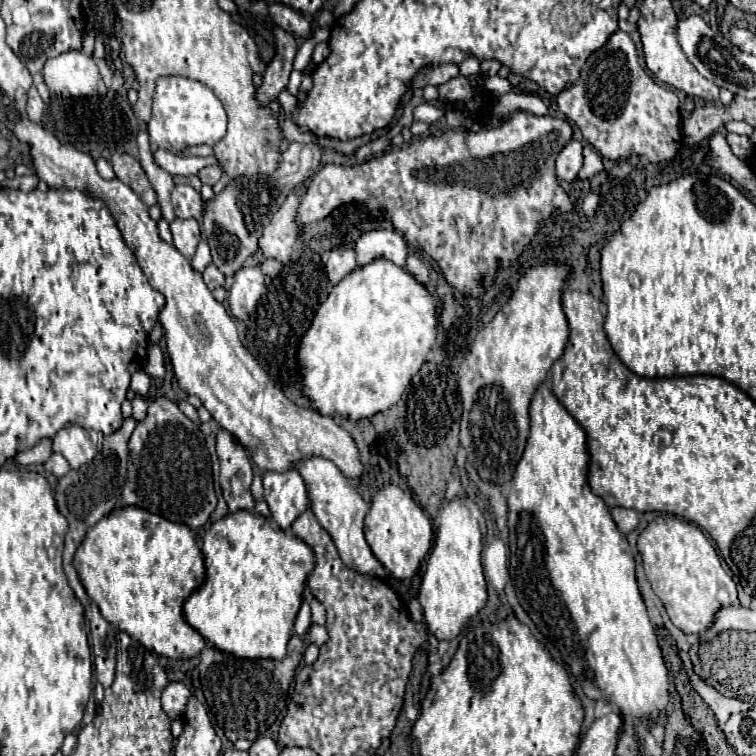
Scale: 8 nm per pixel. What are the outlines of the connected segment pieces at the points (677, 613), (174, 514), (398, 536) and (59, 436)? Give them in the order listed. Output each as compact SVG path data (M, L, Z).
M664 514L654 518L646 530L638 538L638 552L642 554L642 566L646 572L646 578L650 580L650 586L654 594L662 600L672 624L680 628L684 634L702 634L714 624L714 616L724 606L738 604L736 596L736 584L732 578L724 572L720 564L720 556L716 554L714 546L708 542L708 538L702 534L702 530L686 520L680 520L676 516Z
M160 396L150 402L146 418L136 424L128 448L130 462L128 478L122 488L122 504L146 508L172 522L186 524L192 530L204 526L216 508L216 494L210 454L198 424L186 418L172 400Z
M384 484L372 498L372 506L364 522L364 534L382 566L394 578L402 580L412 578L418 572L420 562L431 549L434 537L432 519L412 500L412 496L394 484Z
M70 424L68 428L58 430L52 436L54 452L60 452L72 468L80 468L90 462L102 446L102 434L94 430L86 430L78 424Z

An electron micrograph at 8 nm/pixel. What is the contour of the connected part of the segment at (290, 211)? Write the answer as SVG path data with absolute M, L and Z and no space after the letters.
M302 188L290 190L280 210L272 216L270 224L264 228L258 240L258 250L262 252L264 258L274 258L280 262L286 262L292 258L298 246L296 212L298 212L302 194L304 194Z

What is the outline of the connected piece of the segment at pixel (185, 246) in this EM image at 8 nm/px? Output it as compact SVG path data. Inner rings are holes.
M176 218L170 224L170 230L172 230L172 236L174 236L174 246L180 250L180 254L184 254L186 258L192 258L198 242L200 242L198 222L194 218L188 218L188 220Z

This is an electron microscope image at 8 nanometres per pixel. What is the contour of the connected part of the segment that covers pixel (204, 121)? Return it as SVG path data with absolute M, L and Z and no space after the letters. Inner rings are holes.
M180 76L162 78L156 84L148 134L152 150L170 148L172 152L178 152L184 146L196 146L196 144L214 146L226 134L226 112L222 108L222 102L204 84Z

